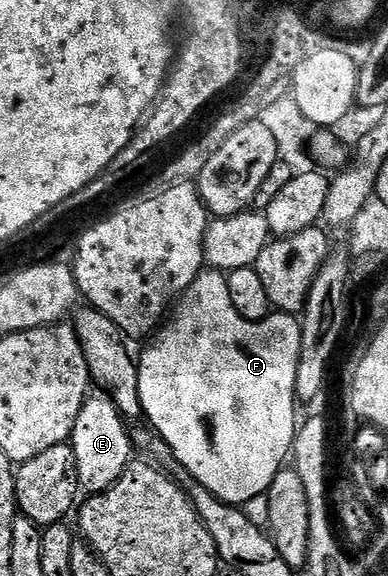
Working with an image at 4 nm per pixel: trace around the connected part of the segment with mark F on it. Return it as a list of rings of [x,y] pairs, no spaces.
[[[210,268],[201,271],[194,279],[194,283],[190,283],[188,290],[180,294],[175,302],[174,312],[167,318],[167,321],[163,328],[151,338],[152,346],[141,357],[140,355],[138,357],[138,395],[143,416],[147,423],[149,421],[153,425],[151,428],[154,430],[155,436],[165,441],[170,447],[170,451],[174,451],[178,463],[182,463],[182,467],[186,467],[186,471],[190,471],[190,475],[194,475],[194,479],[198,479],[198,483],[202,483],[202,487],[206,487],[211,493],[218,495],[218,499],[222,499],[227,505],[247,506],[248,501],[254,499],[255,496],[267,494],[270,483],[274,483],[274,475],[278,475],[278,471],[285,468],[292,451],[292,444],[296,441],[298,428],[296,376],[298,375],[298,359],[302,347],[301,322],[293,314],[279,311],[273,312],[262,321],[242,319],[242,315],[238,315],[238,311],[234,311],[234,303],[230,303],[230,287],[227,276]]]

